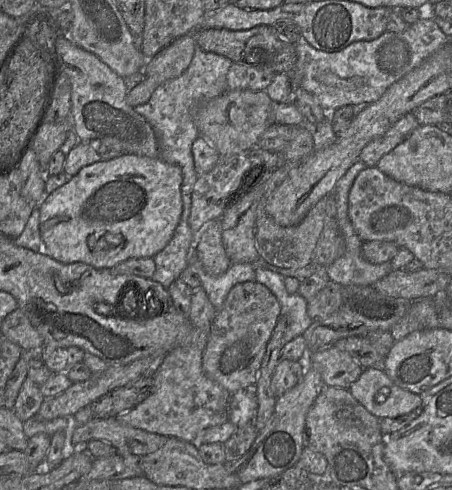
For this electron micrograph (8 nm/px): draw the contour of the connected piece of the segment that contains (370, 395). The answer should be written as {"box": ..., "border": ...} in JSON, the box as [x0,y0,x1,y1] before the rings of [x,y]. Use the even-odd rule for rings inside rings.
{"box":[349,368,423,419],"border":[[[366,368],[349,387],[353,397],[378,419],[395,418],[423,407],[422,397],[396,385],[383,368]]]}

